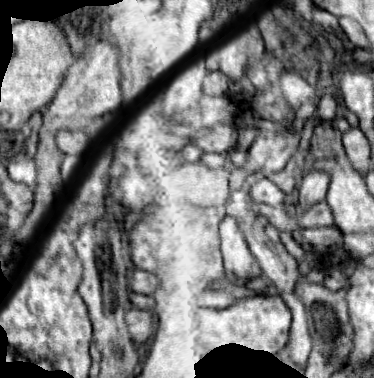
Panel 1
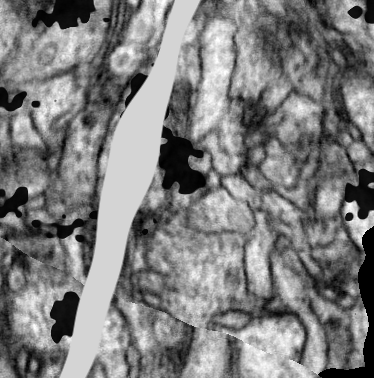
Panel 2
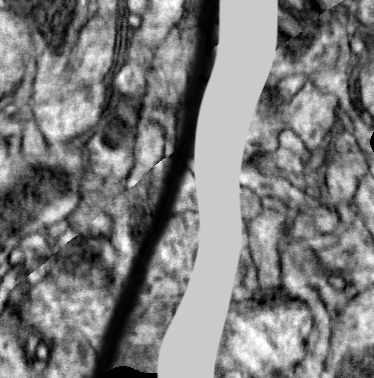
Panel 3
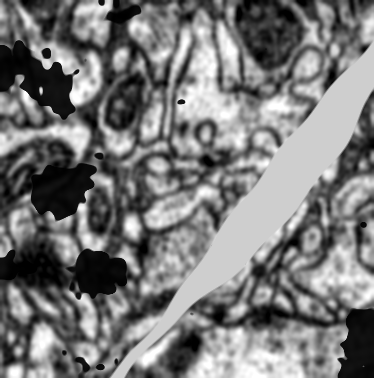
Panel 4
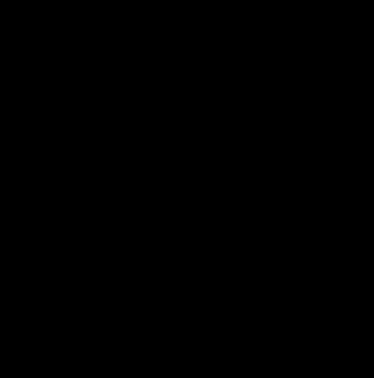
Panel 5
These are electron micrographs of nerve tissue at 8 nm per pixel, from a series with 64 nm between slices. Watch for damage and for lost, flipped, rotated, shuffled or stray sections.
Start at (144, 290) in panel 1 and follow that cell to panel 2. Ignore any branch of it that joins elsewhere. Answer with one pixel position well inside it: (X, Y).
(148, 281)

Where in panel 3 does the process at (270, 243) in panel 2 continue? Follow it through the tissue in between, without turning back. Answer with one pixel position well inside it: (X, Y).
(265, 230)

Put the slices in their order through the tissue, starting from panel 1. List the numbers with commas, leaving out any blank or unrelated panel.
1, 2, 3, 4

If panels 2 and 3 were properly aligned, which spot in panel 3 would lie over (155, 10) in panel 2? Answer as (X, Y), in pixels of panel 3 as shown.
(156, 29)

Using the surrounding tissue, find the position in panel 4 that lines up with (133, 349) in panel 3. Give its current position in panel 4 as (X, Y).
(173, 372)

